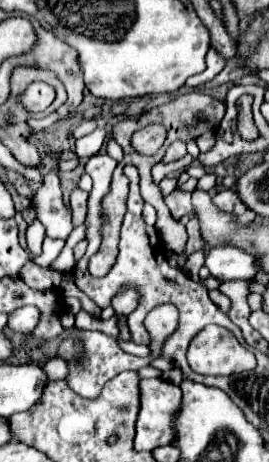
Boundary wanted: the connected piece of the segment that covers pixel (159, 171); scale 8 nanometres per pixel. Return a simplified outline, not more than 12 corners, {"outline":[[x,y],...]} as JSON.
{"outline":[[188,153],[177,161],[155,165],[151,172],[155,183],[190,165]]}

